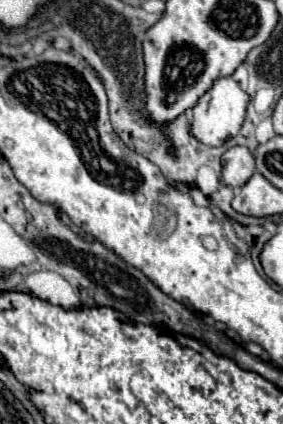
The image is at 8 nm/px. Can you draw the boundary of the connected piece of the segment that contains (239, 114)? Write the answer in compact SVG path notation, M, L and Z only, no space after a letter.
M233 78L215 80L211 90L203 94L199 104L193 108L193 128L191 128L193 136L197 136L197 140L201 140L207 146L221 146L239 132L245 120L247 104L249 104L249 94L241 90L241 86Z

